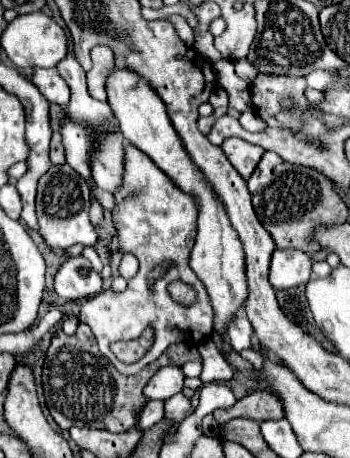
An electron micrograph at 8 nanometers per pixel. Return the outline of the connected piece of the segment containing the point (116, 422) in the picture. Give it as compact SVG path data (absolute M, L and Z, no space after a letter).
M79 324L77 334L67 336L61 328L55 330L51 346L47 350L47 358L43 364L43 390L47 398L47 408L53 420L61 430L69 430L71 426L89 426L103 428L109 432L123 432L137 426L137 414L145 406L143 388L149 378L161 366L183 366L185 362L195 360L201 362L201 356L195 346L169 346L159 360L149 364L135 376L121 376L105 356L101 356L93 332L89 326Z

